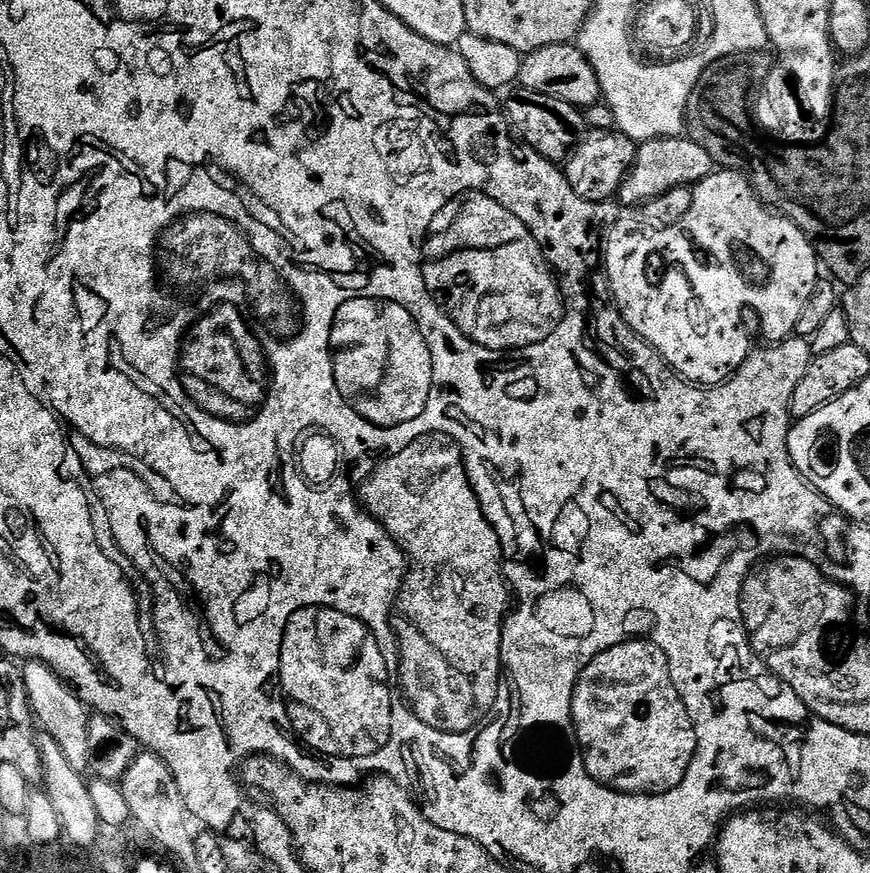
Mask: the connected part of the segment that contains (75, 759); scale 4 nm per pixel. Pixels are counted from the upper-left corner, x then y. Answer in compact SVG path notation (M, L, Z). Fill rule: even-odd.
M43 660L27 661L23 665L22 671L28 704L32 708L32 715L38 721L39 727L46 734L50 734L50 738L54 738L54 742L58 742L58 747L62 749L62 754L66 754L66 759L70 762L70 766L74 766L74 770L78 770L81 774L87 773L91 762L89 709L84 707L75 691L69 688Z

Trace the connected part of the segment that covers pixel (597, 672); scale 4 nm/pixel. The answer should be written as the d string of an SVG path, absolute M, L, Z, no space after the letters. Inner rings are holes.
M643 638L614 644L582 669L572 695L572 730L588 776L615 792L633 792L635 796L657 796L679 786L696 753L694 722L678 694L678 686L674 686L666 654Z

